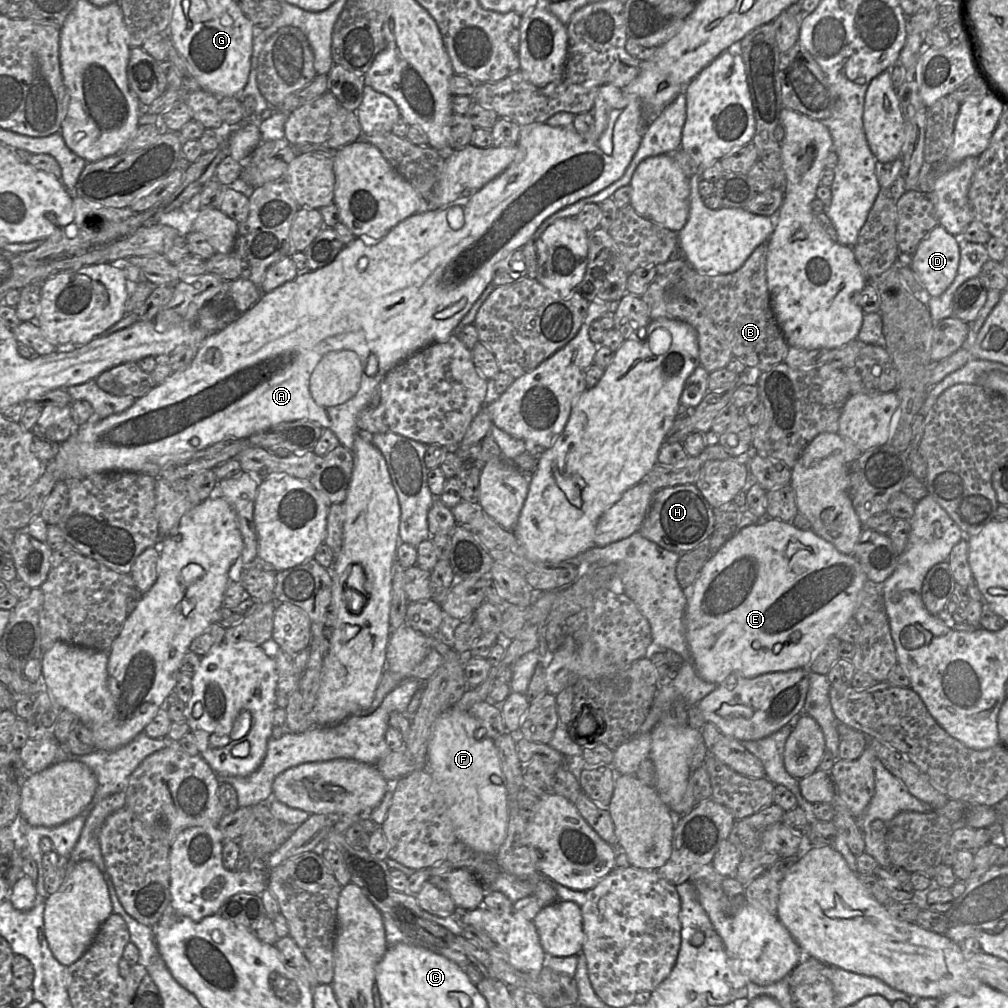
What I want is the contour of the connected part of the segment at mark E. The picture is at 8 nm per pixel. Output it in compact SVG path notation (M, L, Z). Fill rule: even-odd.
M770 519L764 524L750 525L737 530L704 564L693 583L691 596L688 599L685 612L686 641L698 675L707 682L719 685L730 674L753 678L768 672L789 671L797 668L808 669L819 649L831 637L836 636L849 619L854 617L867 581L869 580L866 574L853 555L841 553L832 543L821 538L812 530L800 530L792 523L779 519ZM794 632L798 632L798 640L791 642L790 635Z

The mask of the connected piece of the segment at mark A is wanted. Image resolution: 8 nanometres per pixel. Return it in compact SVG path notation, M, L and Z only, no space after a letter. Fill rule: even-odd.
M605 84L599 88L594 107L590 112L593 115L594 123L589 132L585 134L578 133L573 126L553 127L546 123L533 123L521 126L520 137L517 143L517 155L514 161L506 170L487 183L472 197L458 199L438 209L416 213L399 223L378 241L355 237L353 242L344 246L328 265L315 271L298 274L294 280L286 282L269 293L262 294L259 300L235 321L218 332L209 335L197 348L193 360L187 367L172 372L164 382L155 385L147 394L136 399L131 407L104 419L76 426L73 434L58 445L55 458L44 465L45 470L49 470L56 480L63 481L81 480L94 473L102 472L145 473L157 479L157 473L165 465L171 465L179 459L187 459L196 451L202 450L225 438L248 438L255 433L266 431L281 423L297 420L309 420L317 423L323 429L331 430L338 438L340 444L353 453L354 441L360 432L357 427L357 417L392 367L420 349L432 343L443 342L452 335L462 318L469 312L486 287L491 284L495 272L500 272L499 269L494 271L495 264L505 259L515 250L522 249L529 241L533 241L535 232L548 217L583 198L597 194L624 175L640 146L644 130L646 129L647 123L643 113L642 102L637 96L626 94L623 89L612 84ZM342 349L355 352L360 360L362 373L359 388L355 395L343 404L320 406L313 400L309 391L311 373L323 356L331 351Z

